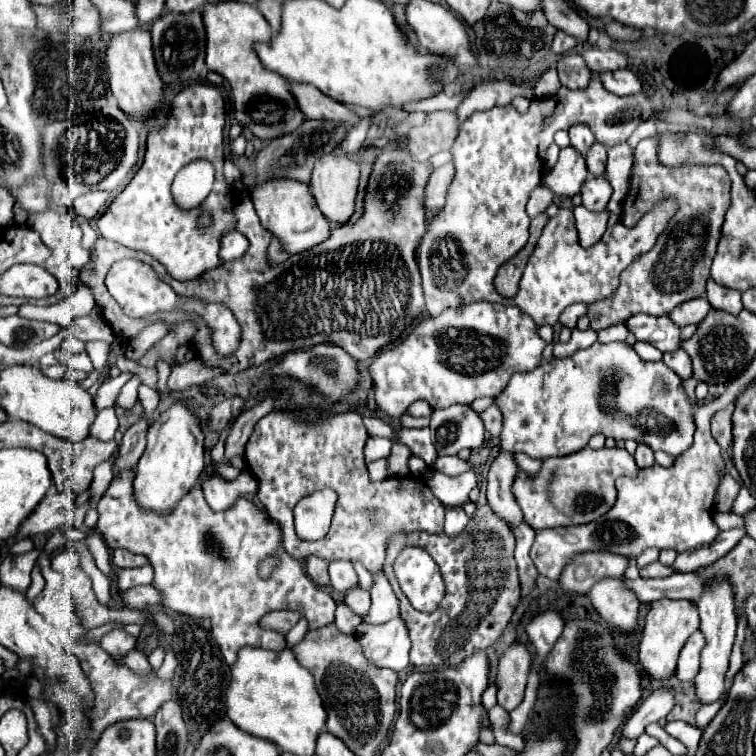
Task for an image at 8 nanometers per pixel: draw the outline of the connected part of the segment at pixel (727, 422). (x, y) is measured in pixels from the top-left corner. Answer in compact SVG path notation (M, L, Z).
M733 406L717 412L711 420L711 436L717 440L717 444L723 450L731 448L731 410L733 410Z

